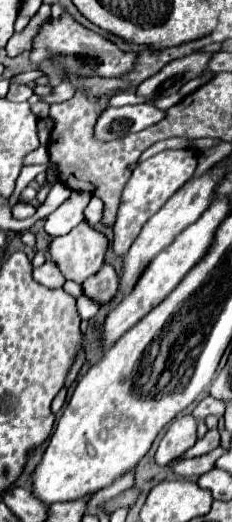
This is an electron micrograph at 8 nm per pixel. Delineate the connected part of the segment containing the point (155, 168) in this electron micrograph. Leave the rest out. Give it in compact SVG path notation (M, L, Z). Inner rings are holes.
M188 148L188 150L164 150L164 152L148 158L146 162L140 162L134 168L134 176L124 186L120 208L118 208L118 214L116 214L114 240L112 240L112 252L116 256L120 256L120 258L126 256L128 248L132 246L136 236L140 234L144 222L162 208L162 204L170 198L170 194L174 194L180 186L184 186L192 178L192 174L196 170L196 164L198 164L196 150Z

